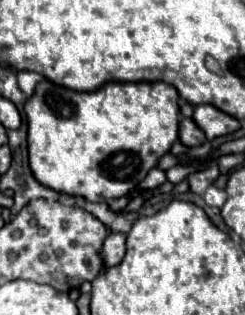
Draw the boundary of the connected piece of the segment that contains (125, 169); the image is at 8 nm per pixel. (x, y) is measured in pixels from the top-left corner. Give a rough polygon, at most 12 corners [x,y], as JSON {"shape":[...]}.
{"shape":[[40,81],[28,163],[44,187],[124,197],[178,139],[164,81]]}

